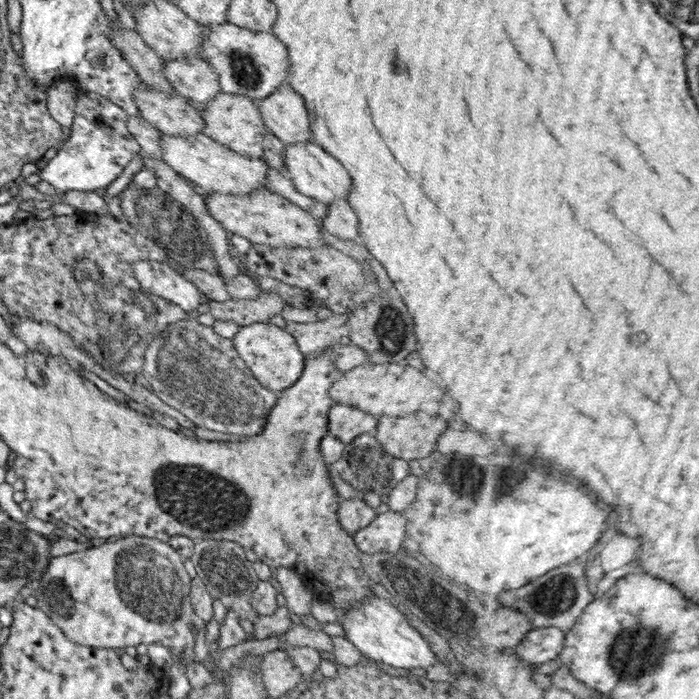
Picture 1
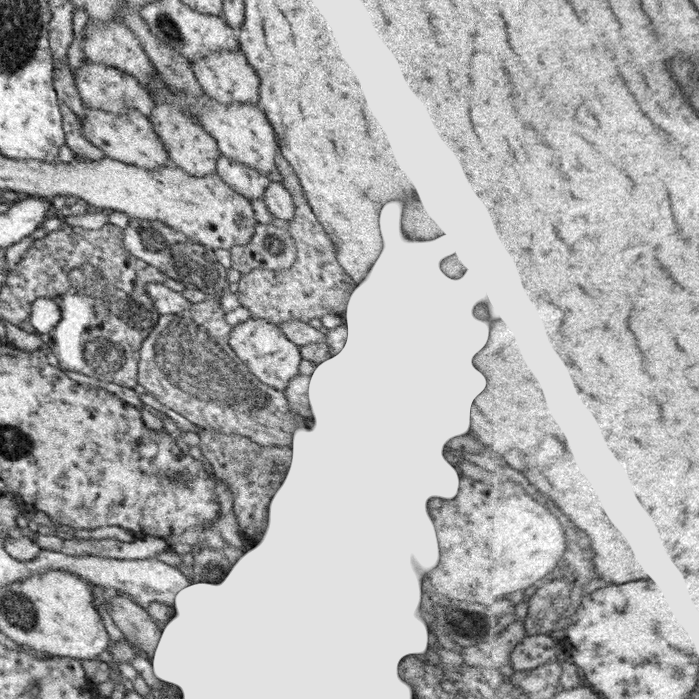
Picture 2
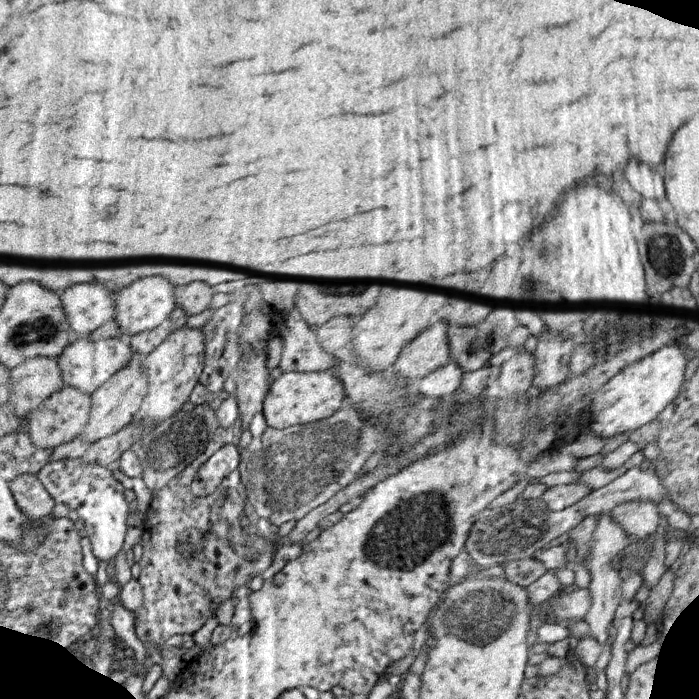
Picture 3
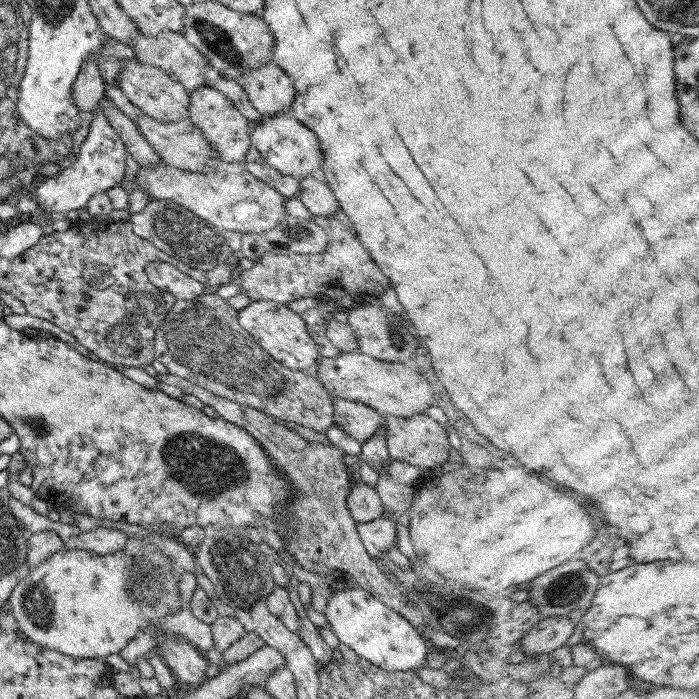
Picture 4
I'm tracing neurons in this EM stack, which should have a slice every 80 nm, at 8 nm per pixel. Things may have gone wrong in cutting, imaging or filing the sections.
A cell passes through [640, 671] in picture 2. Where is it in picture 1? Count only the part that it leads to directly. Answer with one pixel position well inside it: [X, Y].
[649, 648]

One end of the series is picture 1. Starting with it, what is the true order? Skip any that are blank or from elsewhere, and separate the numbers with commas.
1, 3, 4, 2

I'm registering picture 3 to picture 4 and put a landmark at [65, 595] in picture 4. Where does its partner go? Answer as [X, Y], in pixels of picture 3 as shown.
[461, 692]

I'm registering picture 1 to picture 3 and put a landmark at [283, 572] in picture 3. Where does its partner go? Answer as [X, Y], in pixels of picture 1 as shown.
[103, 397]

